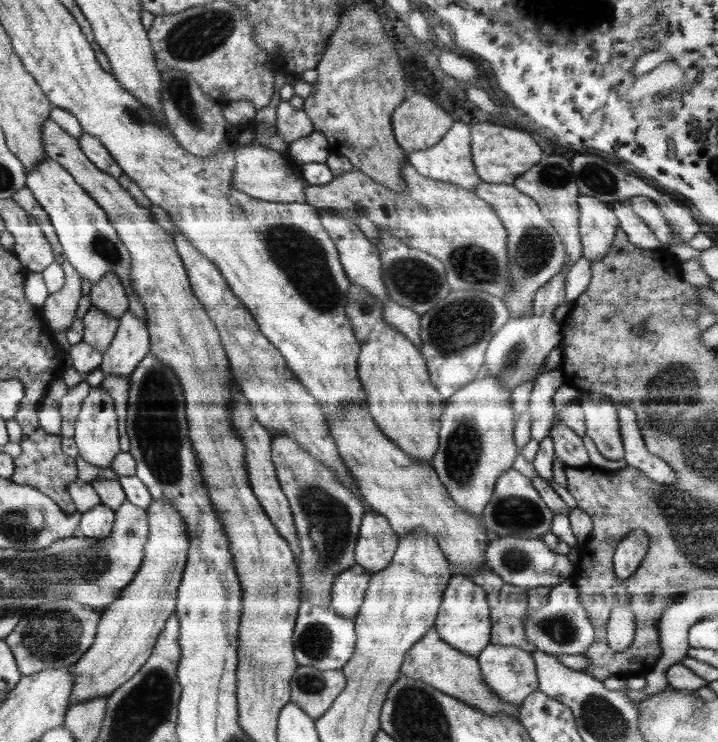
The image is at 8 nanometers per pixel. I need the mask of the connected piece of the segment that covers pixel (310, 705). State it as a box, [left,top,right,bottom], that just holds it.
[290,666,345,720]

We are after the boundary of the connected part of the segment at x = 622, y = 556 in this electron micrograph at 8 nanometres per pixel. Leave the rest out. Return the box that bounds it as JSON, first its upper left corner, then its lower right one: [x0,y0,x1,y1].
[613,528,650,580]

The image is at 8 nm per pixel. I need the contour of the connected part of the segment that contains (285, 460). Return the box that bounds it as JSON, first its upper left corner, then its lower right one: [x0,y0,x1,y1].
[271,433,366,609]

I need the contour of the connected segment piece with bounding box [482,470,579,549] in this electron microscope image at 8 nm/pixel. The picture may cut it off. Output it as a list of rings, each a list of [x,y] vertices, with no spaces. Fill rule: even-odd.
[[[516,470],[506,471],[498,477],[494,492],[483,510],[482,518],[483,524],[486,524],[499,537],[520,537],[528,540],[538,539],[552,532],[573,549],[579,545],[572,532],[568,514],[553,514],[532,485],[532,480]]]

